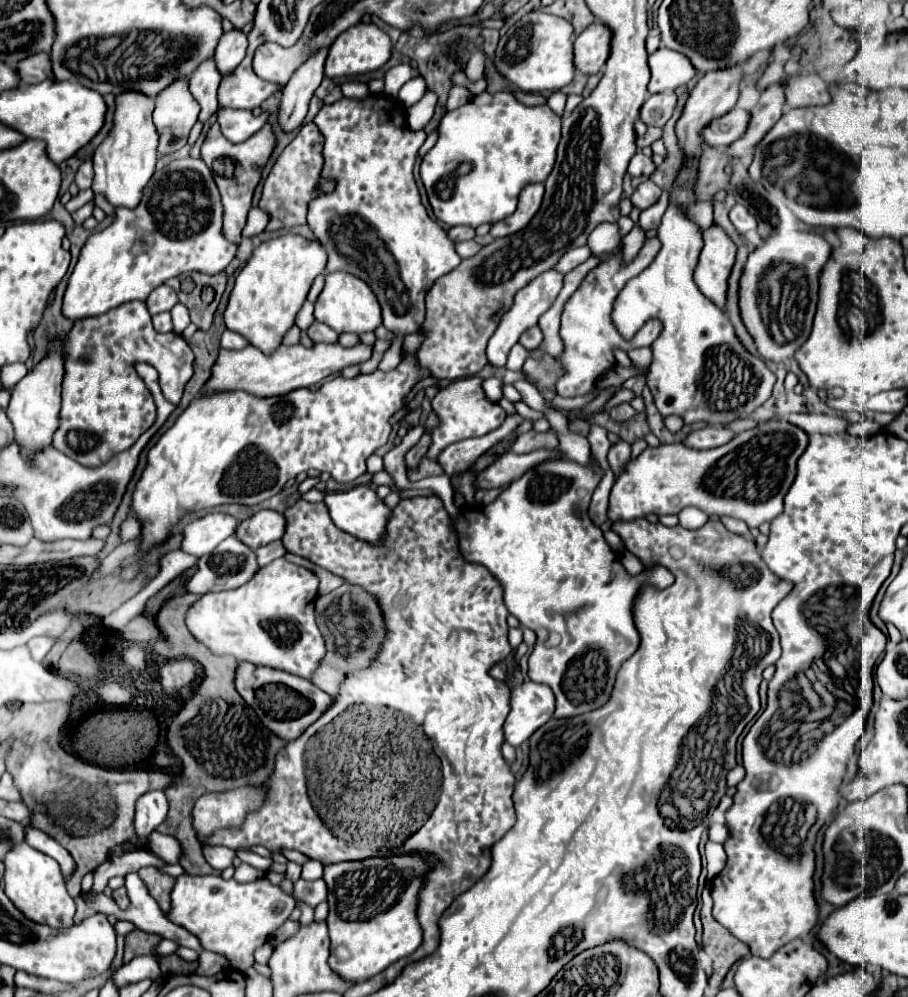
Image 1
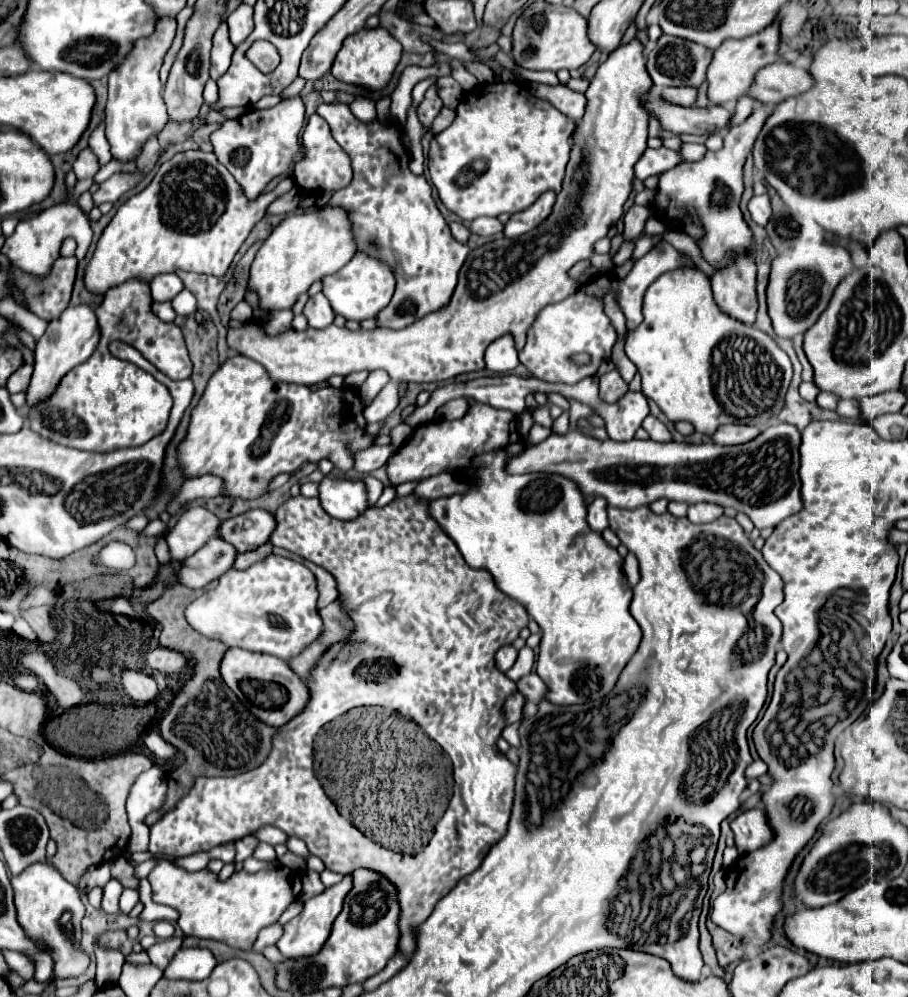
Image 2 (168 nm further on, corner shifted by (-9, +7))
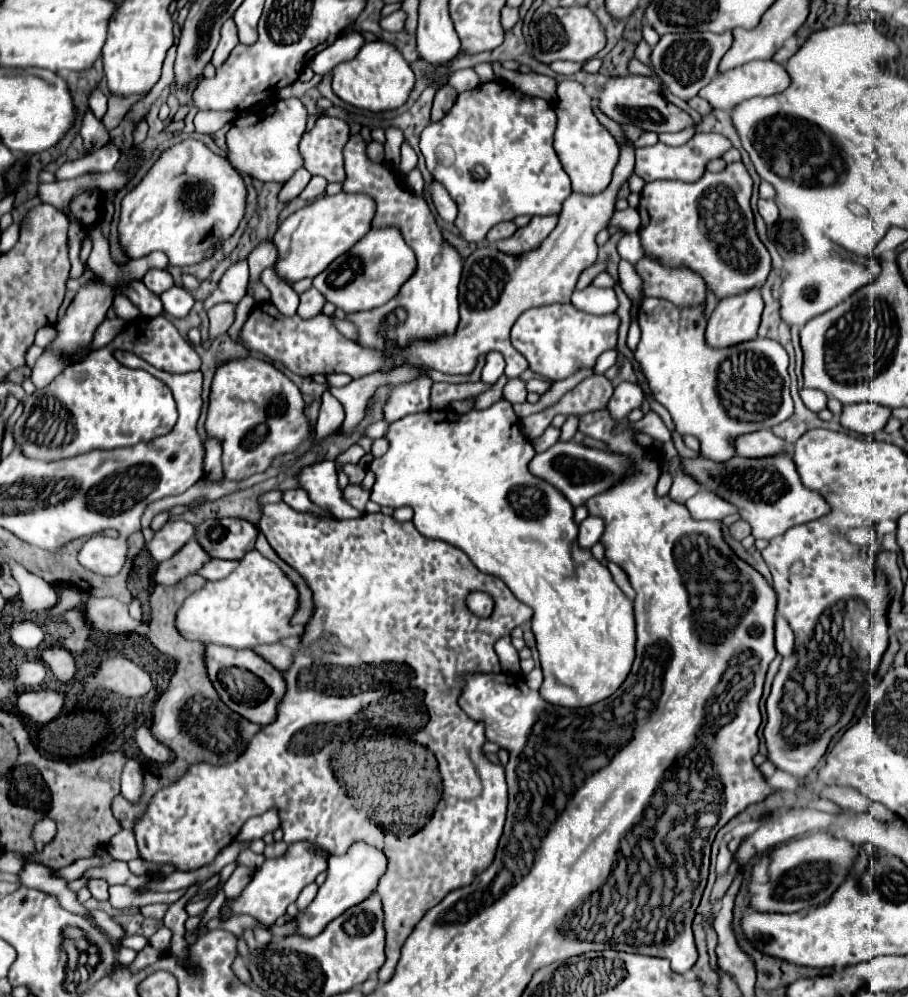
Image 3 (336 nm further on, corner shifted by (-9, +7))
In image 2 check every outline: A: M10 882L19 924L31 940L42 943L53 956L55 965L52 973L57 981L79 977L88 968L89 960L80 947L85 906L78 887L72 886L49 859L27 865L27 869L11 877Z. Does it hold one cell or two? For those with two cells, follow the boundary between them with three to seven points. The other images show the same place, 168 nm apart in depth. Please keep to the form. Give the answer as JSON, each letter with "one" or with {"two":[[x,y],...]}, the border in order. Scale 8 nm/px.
{"A":"one"}

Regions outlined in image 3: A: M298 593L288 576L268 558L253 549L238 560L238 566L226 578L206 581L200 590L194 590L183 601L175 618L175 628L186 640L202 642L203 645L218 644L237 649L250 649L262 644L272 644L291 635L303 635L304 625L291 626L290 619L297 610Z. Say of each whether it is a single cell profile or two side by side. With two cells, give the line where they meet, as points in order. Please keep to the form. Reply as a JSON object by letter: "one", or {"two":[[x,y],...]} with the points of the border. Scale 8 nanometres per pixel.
{"A":"one"}

